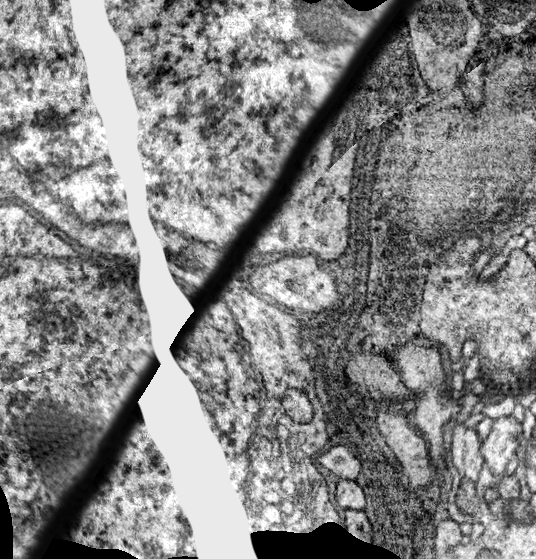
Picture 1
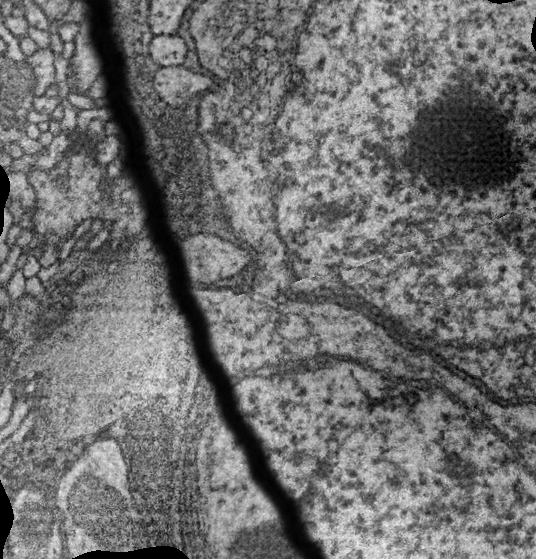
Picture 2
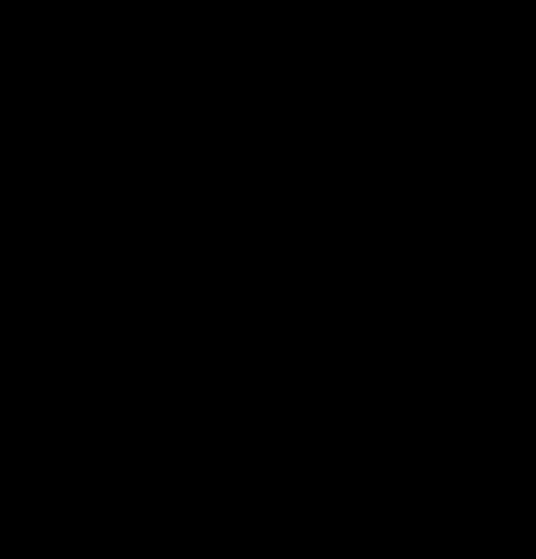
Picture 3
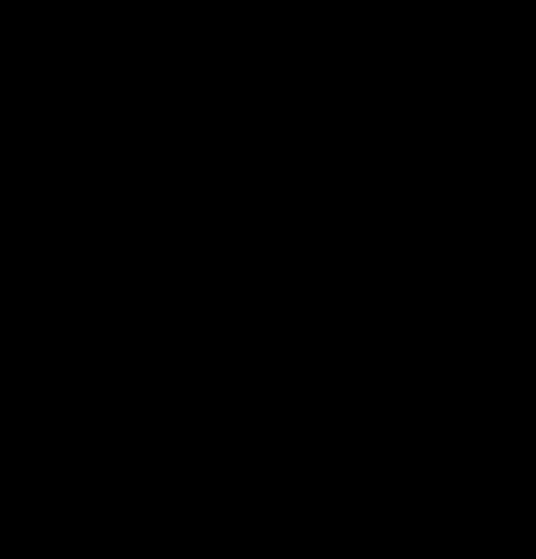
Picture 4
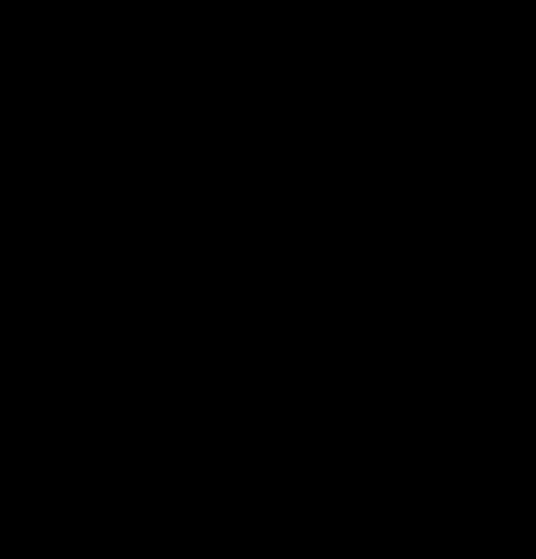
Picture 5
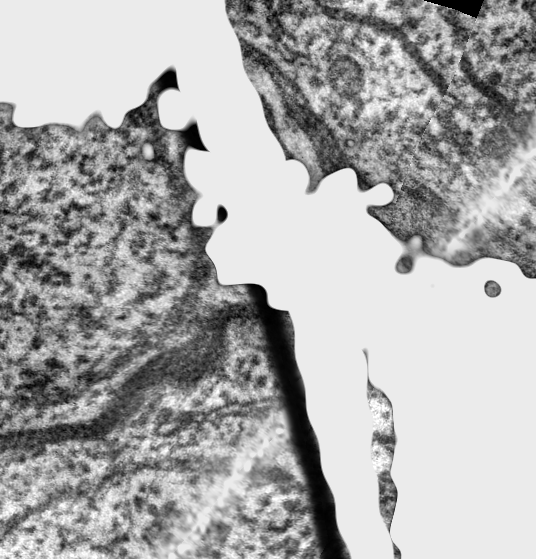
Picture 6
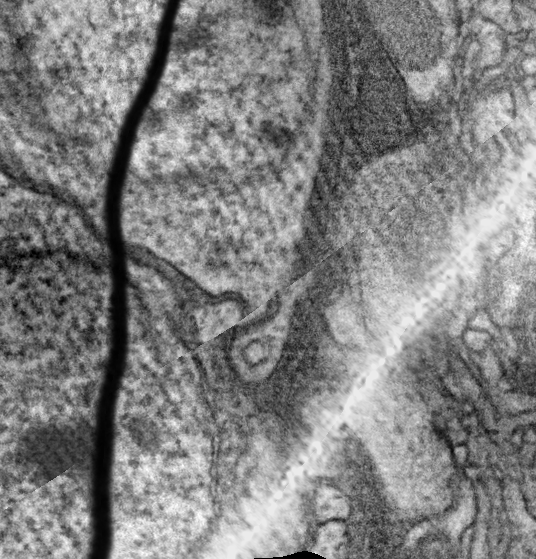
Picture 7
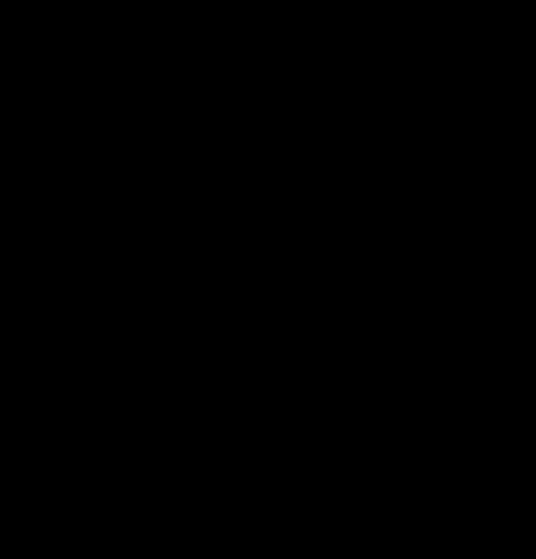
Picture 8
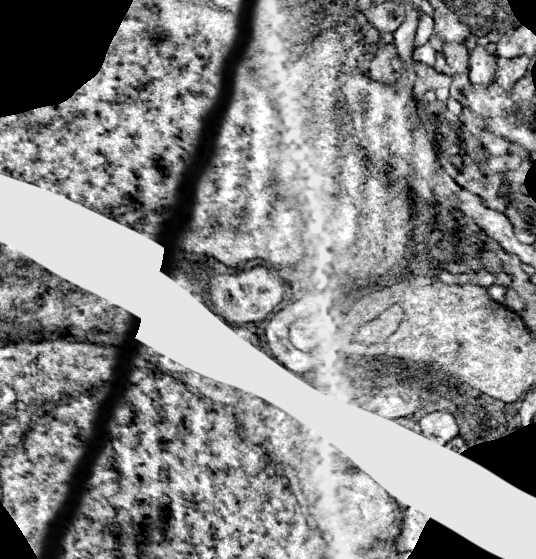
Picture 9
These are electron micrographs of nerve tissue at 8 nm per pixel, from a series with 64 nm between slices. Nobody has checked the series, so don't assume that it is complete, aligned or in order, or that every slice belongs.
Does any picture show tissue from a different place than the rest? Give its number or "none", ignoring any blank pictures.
6

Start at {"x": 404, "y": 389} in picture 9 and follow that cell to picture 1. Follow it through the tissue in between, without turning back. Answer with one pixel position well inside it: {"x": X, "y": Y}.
{"x": 340, "y": 461}

